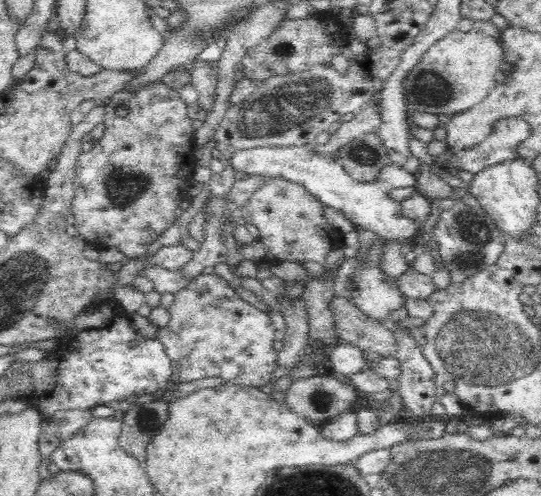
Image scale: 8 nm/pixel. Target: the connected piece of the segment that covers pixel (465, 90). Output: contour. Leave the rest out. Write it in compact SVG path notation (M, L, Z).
M472 28L468 32L451 31L438 40L421 57L421 60L406 74L403 86L405 102L409 112L429 114L457 114L479 104L496 87L495 76L503 60L503 47L495 37Z

